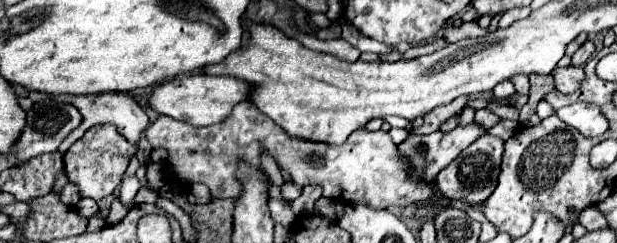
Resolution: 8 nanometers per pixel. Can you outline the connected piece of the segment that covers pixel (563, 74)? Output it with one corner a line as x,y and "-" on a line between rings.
556,67
552,71
552,75
554,75
554,81
556,81
556,89
560,93
574,93
574,91
578,91
580,83
584,81
582,67
564,67
564,69

